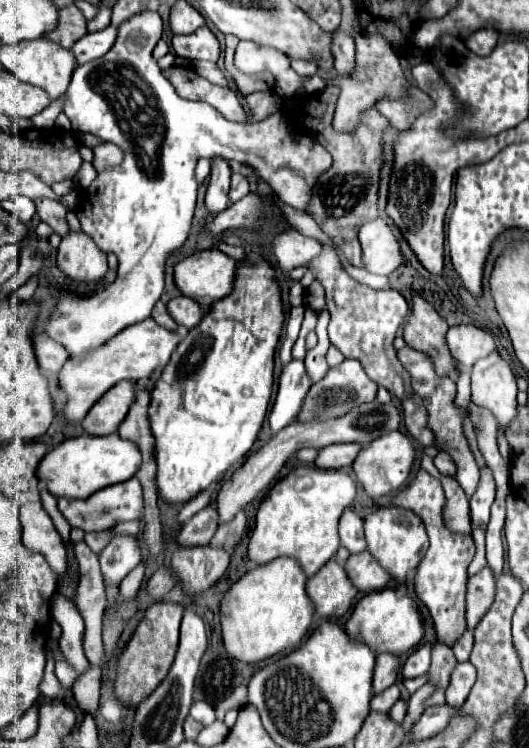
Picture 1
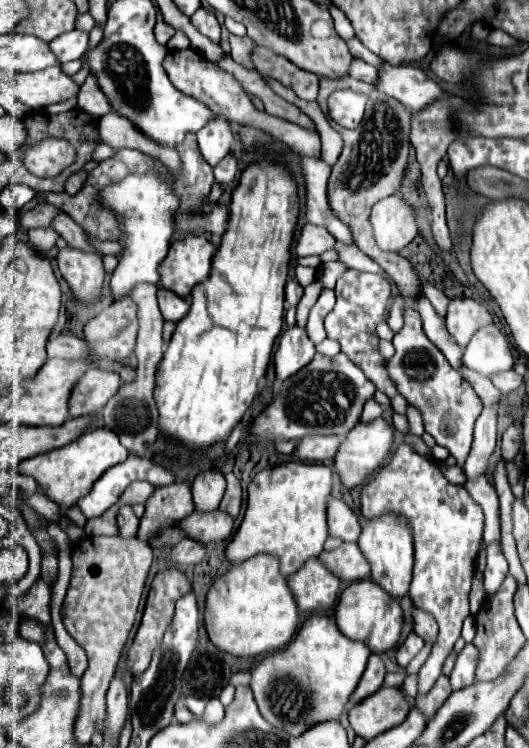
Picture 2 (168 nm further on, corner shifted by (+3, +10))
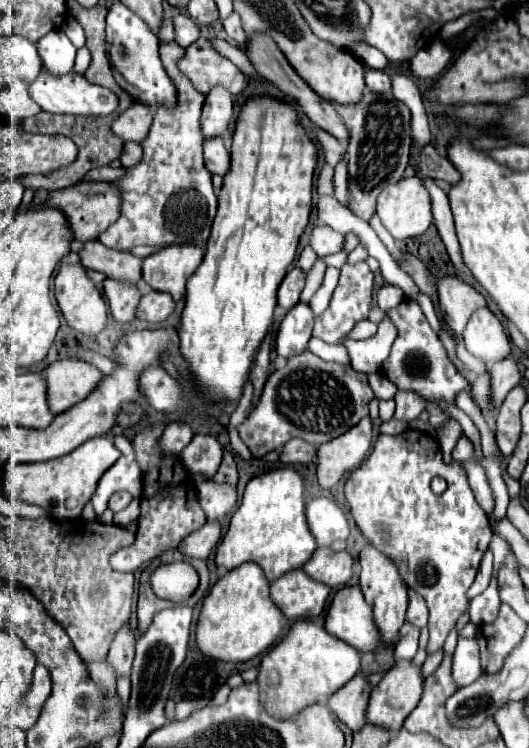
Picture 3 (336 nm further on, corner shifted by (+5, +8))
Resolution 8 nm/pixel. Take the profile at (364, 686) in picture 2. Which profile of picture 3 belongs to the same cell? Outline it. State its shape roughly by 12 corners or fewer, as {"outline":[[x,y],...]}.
{"outline":[[356,674],[328,698],[352,732],[366,724],[370,684]]}

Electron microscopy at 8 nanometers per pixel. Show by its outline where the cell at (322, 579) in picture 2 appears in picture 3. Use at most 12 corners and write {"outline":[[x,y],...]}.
{"outline":[[300,568],[274,580],[272,602],[288,620],[324,610],[330,588]]}

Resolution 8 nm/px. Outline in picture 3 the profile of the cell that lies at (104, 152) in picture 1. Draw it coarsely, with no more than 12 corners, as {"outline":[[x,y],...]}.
{"outline":[[160,44],[176,86],[158,106],[142,162],[114,182],[122,214],[98,238],[200,244],[216,214],[202,156],[206,96]]}

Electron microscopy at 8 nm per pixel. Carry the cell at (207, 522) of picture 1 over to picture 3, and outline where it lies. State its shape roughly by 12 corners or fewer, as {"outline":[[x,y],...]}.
{"outline":[[196,434],[180,454],[190,474],[212,478],[222,462],[214,436]]}

